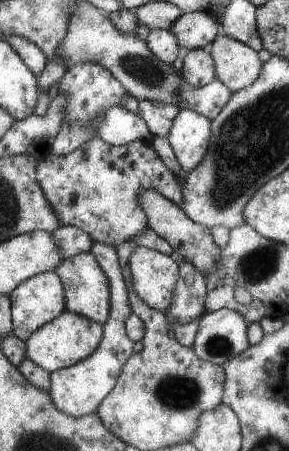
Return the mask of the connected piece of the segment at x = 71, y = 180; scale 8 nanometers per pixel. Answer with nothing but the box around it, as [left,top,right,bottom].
[38,137,183,249]

